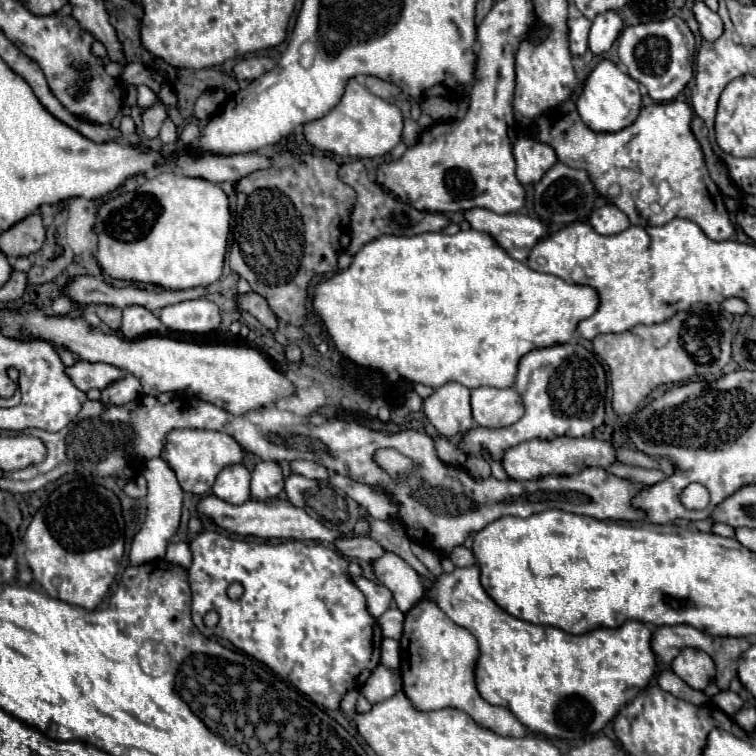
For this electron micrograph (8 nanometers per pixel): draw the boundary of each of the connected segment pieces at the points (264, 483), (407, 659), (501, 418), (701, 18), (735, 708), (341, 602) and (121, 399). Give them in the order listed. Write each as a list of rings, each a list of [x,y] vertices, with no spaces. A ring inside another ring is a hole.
[[[260,461],[252,471],[252,497],[258,501],[274,499],[284,489],[284,475],[276,461]]]
[[[422,597],[404,619],[404,633],[400,639],[400,675],[402,691],[418,711],[436,711],[454,707],[470,713],[478,725],[496,731],[498,735],[524,737],[526,727],[508,711],[484,701],[476,689],[474,669],[478,661],[478,643],[474,635],[456,625],[448,615],[428,597]]]
[[[472,389],[472,415],[480,427],[508,427],[524,415],[524,403],[516,389]]]
[[[704,1],[692,3],[692,13],[694,13],[696,21],[700,23],[700,33],[702,33],[704,39],[714,41],[714,39],[718,39],[718,37],[722,35],[722,29],[724,29],[724,27],[722,27],[722,19],[718,17],[718,13],[710,11],[710,9],[704,5]]]
[[[722,691],[722,693],[718,693],[716,697],[714,697],[714,703],[728,715],[728,717],[732,717],[734,713],[738,713],[740,709],[742,709],[742,699],[736,695],[736,693],[732,693],[732,691]]]
[[[202,531],[190,539],[188,545],[192,551],[192,567],[188,569],[192,587],[192,621],[206,637],[228,639],[236,649],[268,665],[278,677],[330,711],[336,711],[340,707],[340,699],[348,691],[360,689],[378,667],[382,643],[380,627],[366,609],[366,597],[350,579],[346,557],[342,557],[336,549],[324,545],[304,545],[302,541],[284,541],[270,547],[264,543],[228,537],[218,531]],[[234,581],[244,587],[242,597],[236,601],[232,601],[226,593]],[[204,609],[214,609],[220,615],[216,627],[210,629],[202,623]]]
[[[126,373],[120,381],[116,381],[114,385],[110,385],[110,387],[106,387],[102,391],[102,399],[100,401],[104,405],[126,405],[126,403],[138,399],[140,395],[142,395],[140,381]]]

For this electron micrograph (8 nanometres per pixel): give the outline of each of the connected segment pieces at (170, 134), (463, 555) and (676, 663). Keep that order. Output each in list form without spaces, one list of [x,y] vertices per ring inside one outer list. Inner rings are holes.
[[[166,119],[164,125],[162,125],[160,141],[162,141],[164,145],[174,145],[174,143],[178,143],[178,131],[176,131],[176,127],[174,127],[174,123],[172,123],[170,119]]]
[[[462,545],[453,549],[449,558],[456,567],[470,567],[470,565],[476,563],[476,561],[474,561],[474,555],[470,553],[470,549],[466,549],[466,547],[462,547]]]
[[[684,649],[672,661],[672,671],[684,683],[688,683],[692,689],[698,689],[698,691],[704,691],[716,675],[716,667],[714,667],[712,657],[700,649]]]

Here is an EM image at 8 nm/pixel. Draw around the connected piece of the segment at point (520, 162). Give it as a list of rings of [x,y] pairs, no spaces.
[[[520,137],[514,143],[514,159],[518,181],[522,185],[530,185],[540,181],[544,173],[554,165],[556,153],[550,145],[534,137]]]

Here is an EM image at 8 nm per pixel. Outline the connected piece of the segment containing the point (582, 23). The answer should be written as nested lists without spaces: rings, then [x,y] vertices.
[[[586,17],[568,19],[568,47],[572,55],[582,55],[588,49],[588,31],[590,21]]]

